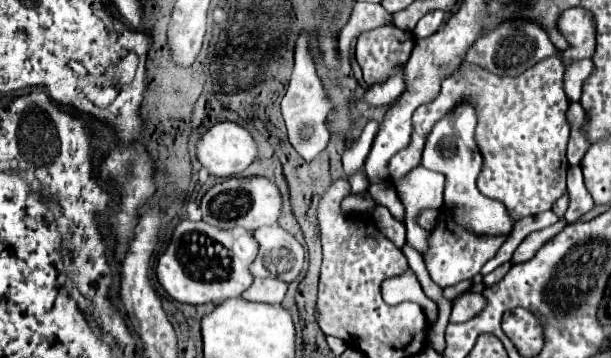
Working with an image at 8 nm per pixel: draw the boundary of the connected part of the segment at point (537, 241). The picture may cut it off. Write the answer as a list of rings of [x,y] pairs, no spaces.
[[[560,221],[560,223],[552,225],[552,227],[546,227],[546,229],[538,231],[538,233],[528,235],[528,237],[518,245],[518,249],[514,251],[514,255],[512,255],[512,263],[524,263],[524,261],[532,259],[534,253],[536,253],[548,239],[552,239],[556,233],[560,233],[560,231],[564,229],[564,225],[566,225],[566,223]]]

